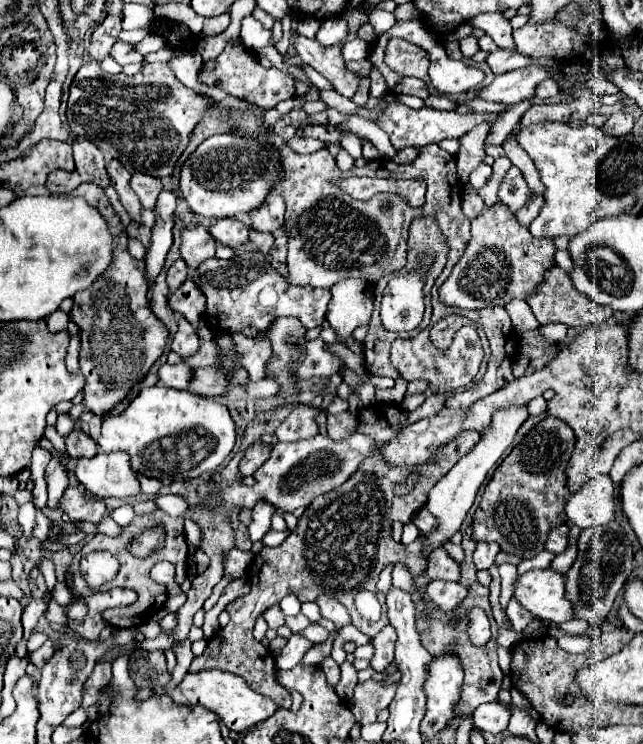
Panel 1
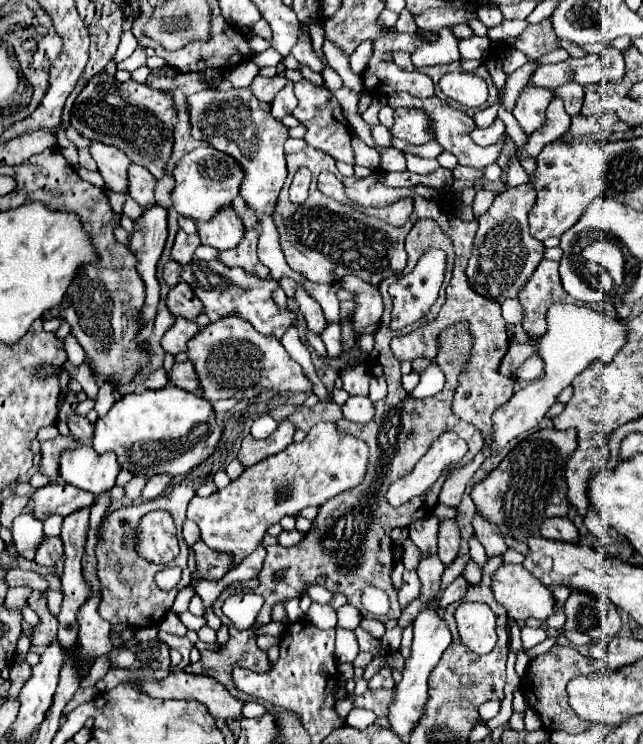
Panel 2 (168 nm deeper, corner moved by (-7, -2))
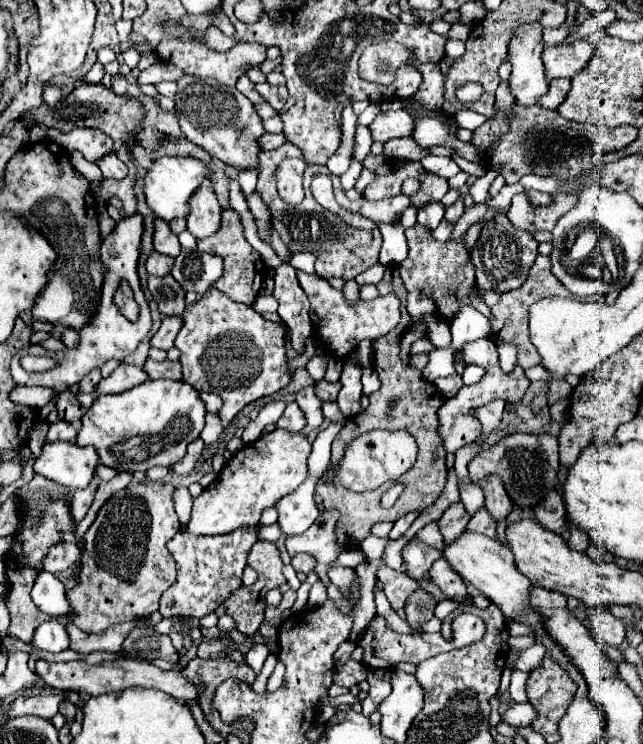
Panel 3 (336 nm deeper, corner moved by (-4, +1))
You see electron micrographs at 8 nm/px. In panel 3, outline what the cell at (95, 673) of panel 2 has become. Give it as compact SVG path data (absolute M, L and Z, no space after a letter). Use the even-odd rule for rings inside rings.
M37 695L37 697L17 697L9 709L9 717L17 715L37 715L43 719L53 719L57 715L59 703L65 701L65 695Z

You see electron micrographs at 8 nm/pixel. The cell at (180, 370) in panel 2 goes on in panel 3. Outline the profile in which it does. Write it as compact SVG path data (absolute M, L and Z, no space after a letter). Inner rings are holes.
M149 359L143 369L151 379L175 379L175 381L181 379L181 363L179 361L167 359L163 363L157 363L157 361Z

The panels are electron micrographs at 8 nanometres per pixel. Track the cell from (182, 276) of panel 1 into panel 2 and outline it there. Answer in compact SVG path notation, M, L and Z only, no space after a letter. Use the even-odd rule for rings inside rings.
M170 260L170 262L164 266L164 272L162 272L164 282L166 282L168 286L174 286L174 284L180 280L180 270L182 270L182 266L180 266L178 262Z

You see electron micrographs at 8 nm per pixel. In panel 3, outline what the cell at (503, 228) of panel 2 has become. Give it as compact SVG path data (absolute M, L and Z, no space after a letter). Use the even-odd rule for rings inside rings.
M501 209L495 219L483 221L479 239L471 249L471 263L475 265L477 285L483 291L495 291L495 293L507 293L511 289L519 289L525 283L531 265L535 263L537 245L539 243L533 239L533 235L527 231L517 231L517 227L509 223L507 211Z

